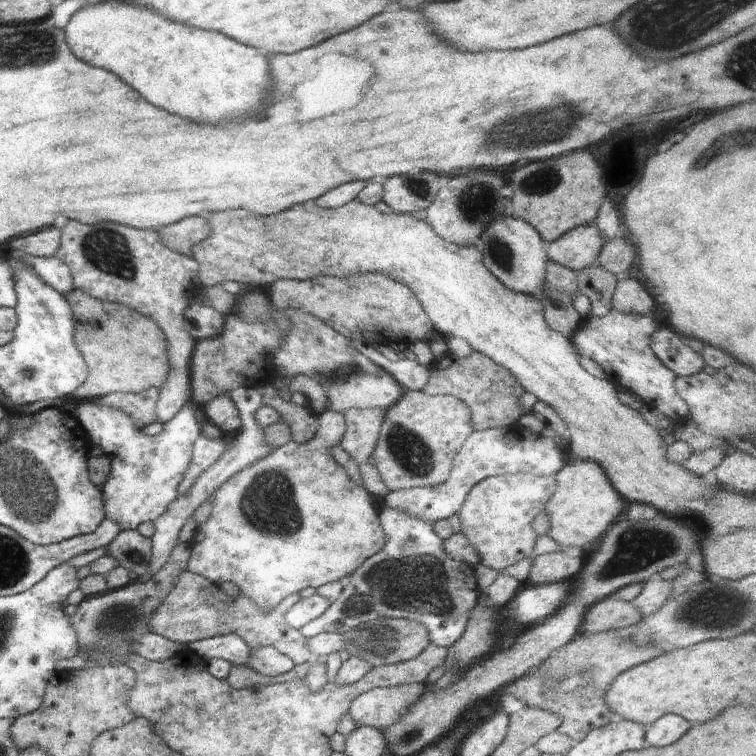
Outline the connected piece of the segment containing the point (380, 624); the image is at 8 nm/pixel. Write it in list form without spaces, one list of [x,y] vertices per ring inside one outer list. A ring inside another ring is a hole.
[[[376,618],[358,626],[354,631],[346,632],[344,636],[347,640],[344,649],[350,656],[366,660],[371,667],[406,662],[420,656],[431,644],[428,630],[420,622],[408,619]]]

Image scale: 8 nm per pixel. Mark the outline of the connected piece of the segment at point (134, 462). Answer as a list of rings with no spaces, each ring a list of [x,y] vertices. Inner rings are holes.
[[[189,401],[174,418],[162,424],[162,430],[157,435],[145,436],[140,429],[135,428],[130,417],[120,410],[110,406],[98,406],[94,402],[78,406],[78,422],[84,428],[86,439],[91,444],[100,446],[110,462],[110,476],[101,486],[102,501],[106,517],[120,524],[121,530],[139,529],[147,521],[154,522],[166,513],[168,506],[180,494],[177,492],[184,479],[184,474],[192,460],[194,442],[201,436],[200,425],[196,422],[196,406]]]

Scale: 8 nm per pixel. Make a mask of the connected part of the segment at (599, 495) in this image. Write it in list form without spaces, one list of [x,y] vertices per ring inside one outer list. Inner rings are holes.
[[[569,457],[564,468],[556,474],[558,490],[554,492],[552,500],[546,502],[544,512],[552,514],[552,538],[562,548],[568,546],[594,547],[598,536],[610,529],[610,524],[615,524],[624,517],[627,507],[626,500],[608,482],[604,470],[592,461],[575,460]]]

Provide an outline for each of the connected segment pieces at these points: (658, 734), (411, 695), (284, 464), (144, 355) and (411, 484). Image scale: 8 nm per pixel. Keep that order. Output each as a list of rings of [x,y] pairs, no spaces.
[[[666,714],[646,728],[646,740],[650,742],[650,746],[668,746],[682,738],[690,730],[690,726],[692,724],[686,722],[682,716]]]
[[[404,683],[394,687],[377,687],[358,696],[348,710],[356,728],[390,728],[402,720],[420,700],[424,684]]]
[[[326,409],[318,415],[318,434],[314,434],[310,438],[310,442],[304,442],[304,444],[296,444],[296,442],[290,441],[284,446],[280,446],[276,452],[268,454],[262,460],[255,461],[254,464],[242,468],[240,472],[236,472],[230,480],[226,480],[223,486],[220,486],[214,496],[212,496],[212,512],[210,512],[210,518],[204,522],[204,525],[194,528],[194,535],[189,540],[192,554],[188,560],[188,570],[194,572],[199,576],[204,576],[206,580],[210,580],[213,584],[220,585],[224,582],[233,582],[240,588],[240,594],[252,598],[260,608],[274,608],[280,604],[280,600],[290,596],[290,594],[296,594],[308,586],[322,586],[326,582],[334,582],[342,576],[352,575],[372,554],[376,554],[382,546],[384,546],[384,530],[378,522],[378,512],[372,504],[373,496],[368,494],[362,486],[350,482],[350,478],[346,473],[346,470],[334,462],[334,458],[330,456],[328,452],[328,446],[330,444],[336,444],[338,440],[342,440],[344,432],[346,430],[345,416],[335,412],[334,410]]]
[[[72,290],[64,295],[74,314],[74,340],[90,368],[90,376],[82,388],[76,390],[78,398],[92,400],[110,392],[141,394],[148,388],[164,388],[170,374],[170,360],[166,354],[168,342],[164,332],[152,318],[138,314],[120,304],[100,302],[90,294]]]
[[[410,390],[386,416],[378,432],[373,466],[390,492],[446,482],[456,452],[474,431],[468,406],[454,396],[430,396]]]

